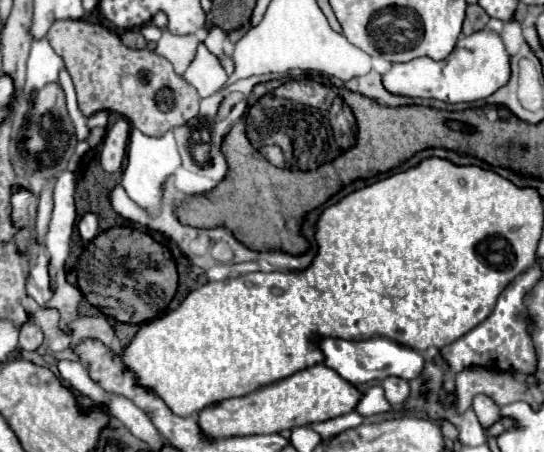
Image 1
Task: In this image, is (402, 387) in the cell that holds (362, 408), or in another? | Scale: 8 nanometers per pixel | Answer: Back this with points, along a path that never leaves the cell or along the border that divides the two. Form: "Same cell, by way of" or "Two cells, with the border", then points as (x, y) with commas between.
Two cells, with the border (379, 383), (380, 386), (384, 389), (384, 394), (387, 398), (387, 401), (389, 401), (391, 405), (394, 405), (394, 408), (396, 410)

